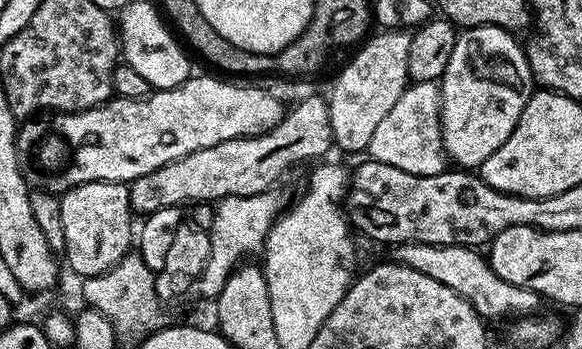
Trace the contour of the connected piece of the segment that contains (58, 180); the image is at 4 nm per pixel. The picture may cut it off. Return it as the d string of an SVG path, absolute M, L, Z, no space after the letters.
M211 73L190 76L182 84L172 86L168 90L153 89L145 98L121 98L113 96L101 106L95 106L89 110L79 110L73 114L56 112L51 115L48 123L43 122L43 117L36 116L25 121L16 131L16 151L18 152L18 164L20 171L24 173L29 187L39 188L49 194L61 195L78 184L90 184L91 182L127 182L131 184L135 178L146 176L174 160L182 160L182 156L190 156L190 152L198 152L202 148L214 148L214 144L222 144L226 140L235 138L253 138L256 134L265 134L270 128L274 128L284 119L286 106L283 106L270 91L264 86L243 86L243 81L229 80L224 76L213 76Z

